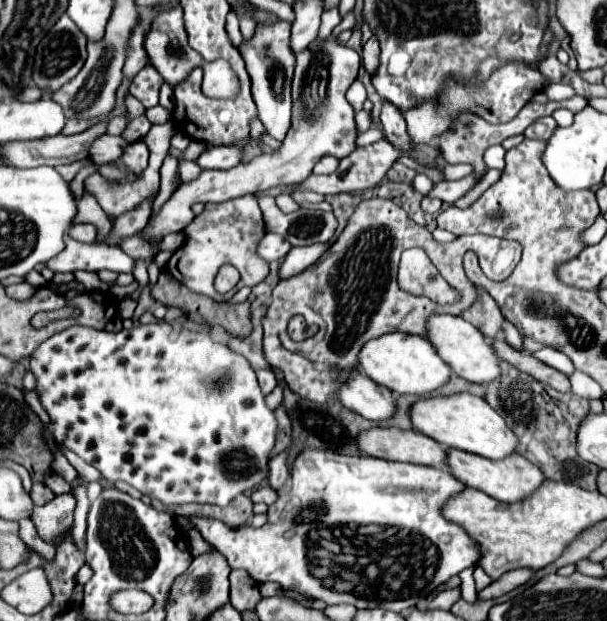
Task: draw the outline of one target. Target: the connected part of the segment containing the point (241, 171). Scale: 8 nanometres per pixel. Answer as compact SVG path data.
M315 40L297 54L295 76L293 76L293 116L291 128L281 142L281 146L269 154L259 154L247 164L233 166L229 170L203 170L191 184L181 184L181 188L165 202L161 212L153 216L147 224L149 238L167 236L171 232L181 232L193 220L191 206L195 202L227 202L245 194L265 192L275 186L291 186L303 182L319 158L349 156L357 144L357 124L351 104L345 100L345 92L357 78L361 66L361 56L339 44L337 40Z

